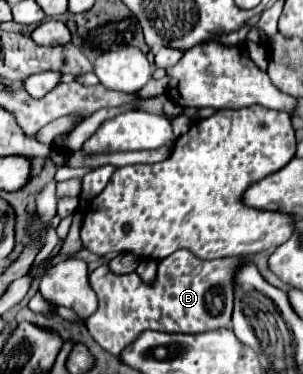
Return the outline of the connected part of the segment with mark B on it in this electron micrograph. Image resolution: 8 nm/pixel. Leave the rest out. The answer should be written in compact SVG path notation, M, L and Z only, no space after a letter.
M178 250L178 254L160 262L158 278L152 284L142 282L136 272L118 276L102 264L90 274L90 284L98 296L98 310L86 318L86 328L90 336L114 356L134 344L134 338L146 330L198 334L214 328L230 328L234 310L234 274L238 266L242 266L242 260L244 256L198 262L188 250Z

